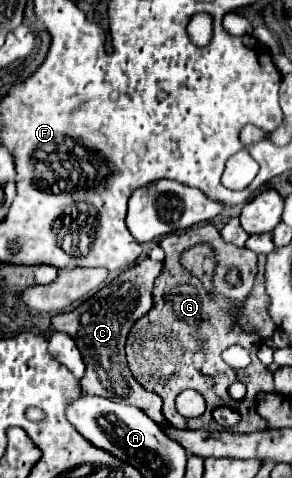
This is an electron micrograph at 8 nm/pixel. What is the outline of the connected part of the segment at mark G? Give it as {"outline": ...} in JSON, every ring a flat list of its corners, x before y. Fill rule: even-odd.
{"outline":[[197,225,191,229,185,229,183,235,181,233,173,233,173,235,165,235,159,241,159,247,165,251,165,263,163,263,163,271,155,281,155,289,153,289,153,309,143,315,137,323,135,323,135,337,131,337,133,341,145,343,141,353,143,361,131,361,133,363,133,377,149,391,157,393,163,399,163,415,165,419,175,427,175,429,221,429,221,425,217,421,213,421,211,411,215,407,231,407,233,411,237,411,241,415,239,425,233,427,235,433,253,433,253,431,261,431,265,429,265,421,257,415,257,395,259,393,275,393,275,385,273,385,273,371,269,371,259,359,257,359,257,351,261,345,261,337,257,333,245,331,243,327,239,327,235,321,235,309,231,305,239,305,247,299,247,295,251,293,253,287,253,279,257,275,257,255,245,247,237,247,237,245,229,245,221,239,219,231,211,225],[181,237,183,243,181,245],[197,243,207,243,211,245,211,249,215,251,215,259,217,259,217,267,215,267,215,279,219,279,219,275,225,277,225,269,229,267,237,267,241,271,243,277,243,285,241,287,229,287,225,283,225,291,217,289,213,293,207,293,203,283,193,277,185,267,179,265,179,257,185,249,197,245],[235,325,235,327,231,327],[195,341,205,341,207,343,207,353,211,355,219,355,219,357,207,357,207,363,199,369,193,367,193,359,191,355,195,353],[229,345,245,345,251,349,253,361,247,369,233,369,229,367,223,359,221,353,229,347],[239,379,251,379,249,391,245,401,233,401,227,393,227,387,233,381],[183,389,197,389,205,401,207,401,207,409,203,415,187,419,183,415,177,413,175,409,175,397,183,391]]}

